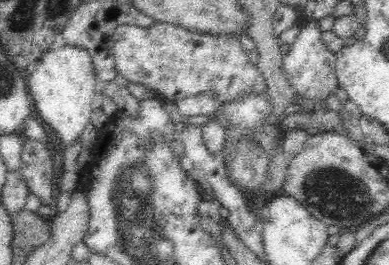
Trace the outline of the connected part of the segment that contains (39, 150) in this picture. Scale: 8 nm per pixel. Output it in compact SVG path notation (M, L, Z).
M33 137L22 139L19 172L29 191L34 193L42 206L53 206L56 203L52 159L46 145Z

